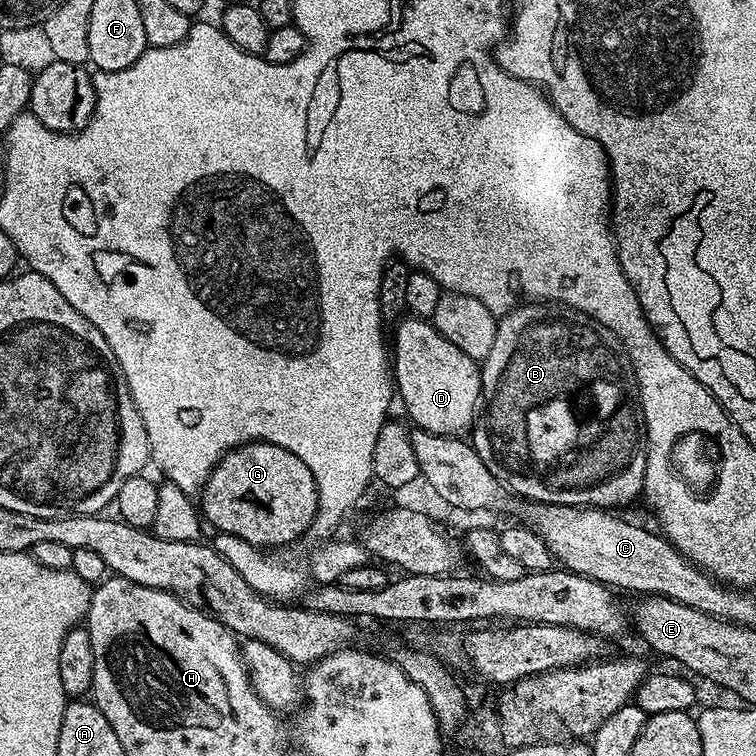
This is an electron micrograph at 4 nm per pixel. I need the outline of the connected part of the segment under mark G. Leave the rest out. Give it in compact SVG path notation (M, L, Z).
M265 440L227 452L204 484L203 496L202 514L208 524L256 548L268 548L264 550L280 550L283 544L303 537L318 510L318 490L310 466L298 454Z

